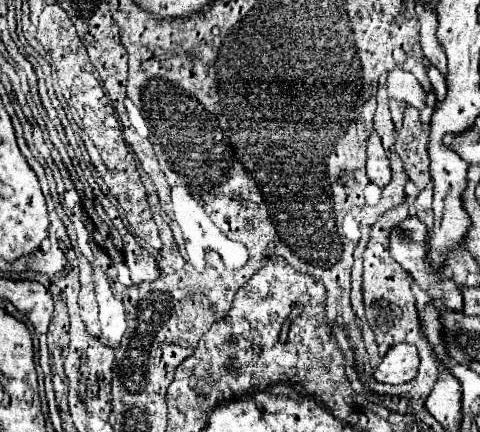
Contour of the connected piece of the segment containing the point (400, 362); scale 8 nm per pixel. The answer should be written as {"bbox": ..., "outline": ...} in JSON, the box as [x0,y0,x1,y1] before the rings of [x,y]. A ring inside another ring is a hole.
{"bbox":[374,344,418,384],"outline":[[[398,344],[388,350],[374,370],[374,378],[384,384],[406,384],[418,374],[418,350],[414,344]]]}

